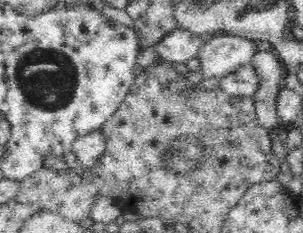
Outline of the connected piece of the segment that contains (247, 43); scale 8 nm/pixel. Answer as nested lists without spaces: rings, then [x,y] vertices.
[[[218,34],[201,45],[198,58],[204,78],[223,77],[248,64],[262,44],[240,35]]]

